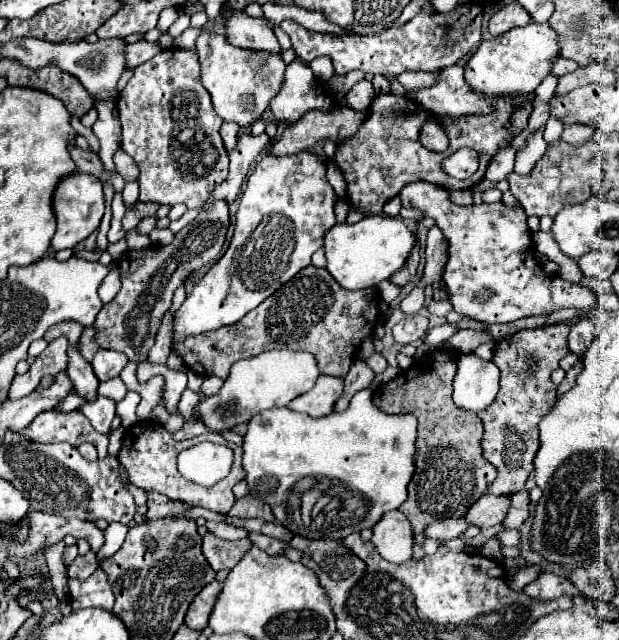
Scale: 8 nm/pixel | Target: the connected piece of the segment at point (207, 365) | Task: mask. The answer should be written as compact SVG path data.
M308 266L300 270L290 282L286 282L276 294L272 294L268 300L264 300L258 308L248 312L240 322L222 326L212 332L198 334L198 338L188 338L186 342L174 346L178 356L186 362L186 366L192 372L198 372L202 376L220 376L222 380L228 378L230 366L242 358L258 356L264 350L276 350L276 348L288 348L288 350L304 350L314 354L318 360L318 368L322 374L344 378L356 360L356 352L360 350L364 338L374 334L374 328L380 320L380 296L370 296L368 290L358 290L358 294L350 294L350 290L342 290L334 278L324 268Z

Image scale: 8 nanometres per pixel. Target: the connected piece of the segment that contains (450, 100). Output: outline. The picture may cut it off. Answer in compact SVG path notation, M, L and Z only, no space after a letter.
M458 64L448 66L440 72L436 86L410 90L408 94L438 118L458 120L462 116L486 116L494 112L496 108L488 100L466 90L462 70L464 68Z

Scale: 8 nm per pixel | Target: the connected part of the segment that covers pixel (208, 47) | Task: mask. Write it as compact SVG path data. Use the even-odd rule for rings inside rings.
M204 30L196 40L200 66L202 66L202 84L212 96L214 110L222 120L232 120L242 128L248 128L270 104L278 86L282 86L284 60L280 54L262 52L262 50L246 50L232 46L224 34Z

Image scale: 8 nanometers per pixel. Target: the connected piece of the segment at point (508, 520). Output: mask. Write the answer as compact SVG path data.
M520 490L520 492L510 494L508 498L510 498L510 508L508 508L508 514L502 524L506 528L520 528L522 522L528 518L528 504L530 504L528 492Z

